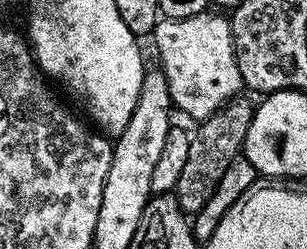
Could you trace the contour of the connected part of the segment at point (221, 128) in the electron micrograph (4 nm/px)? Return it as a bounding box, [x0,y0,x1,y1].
[174,96,254,216]

